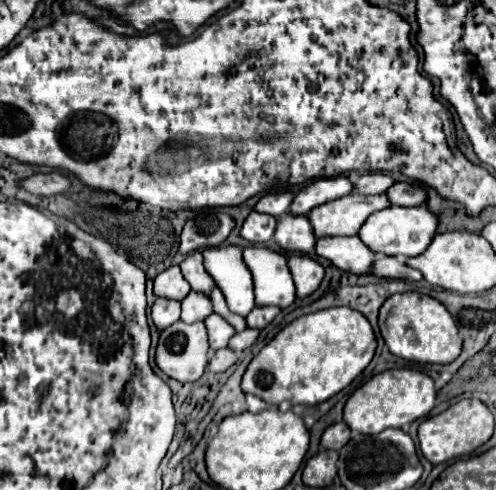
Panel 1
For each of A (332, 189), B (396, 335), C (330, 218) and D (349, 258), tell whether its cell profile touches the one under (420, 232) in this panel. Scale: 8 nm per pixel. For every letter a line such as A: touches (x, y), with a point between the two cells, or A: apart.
A: apart
B: apart
C: touches (371, 215)
D: touches (366, 244)

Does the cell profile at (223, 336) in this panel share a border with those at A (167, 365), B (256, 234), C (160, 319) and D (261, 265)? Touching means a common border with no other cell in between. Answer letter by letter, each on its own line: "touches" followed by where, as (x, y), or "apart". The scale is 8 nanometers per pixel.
A: touches (207, 337)
B: apart
C: apart
D: apart

